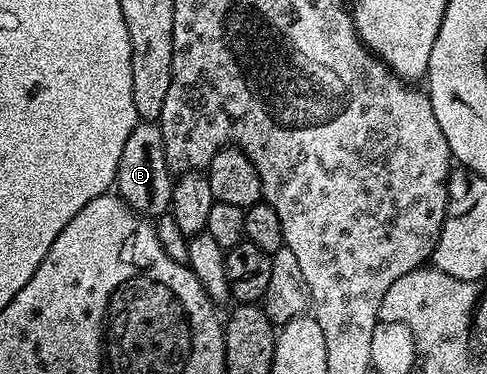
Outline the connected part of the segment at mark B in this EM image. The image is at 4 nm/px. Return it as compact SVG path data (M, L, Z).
M141 120L130 131L126 147L122 147L122 159L118 159L118 171L114 182L115 192L136 214L145 219L159 219L171 210L174 174L168 167L166 147L162 143L162 131L156 121Z

